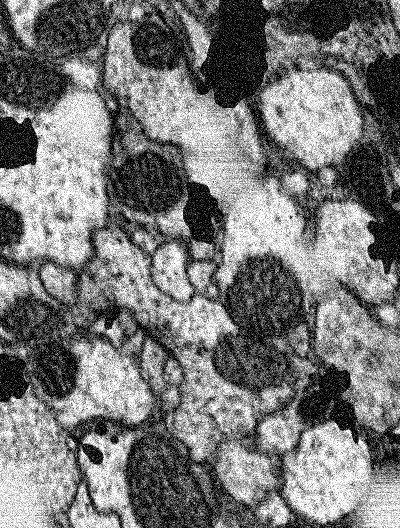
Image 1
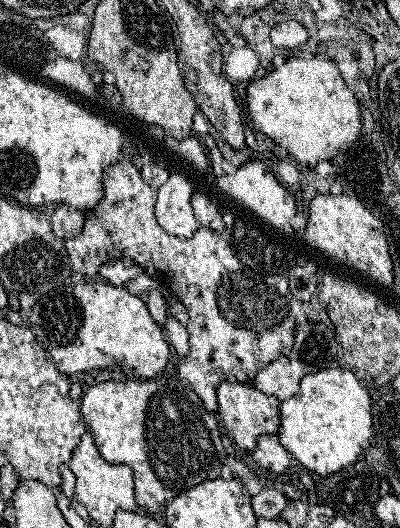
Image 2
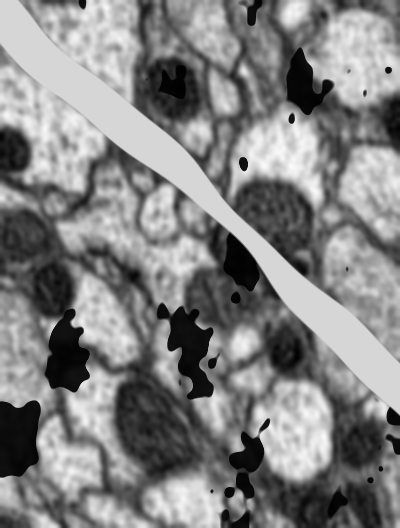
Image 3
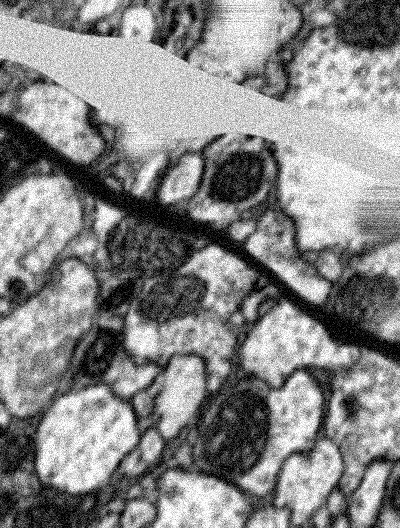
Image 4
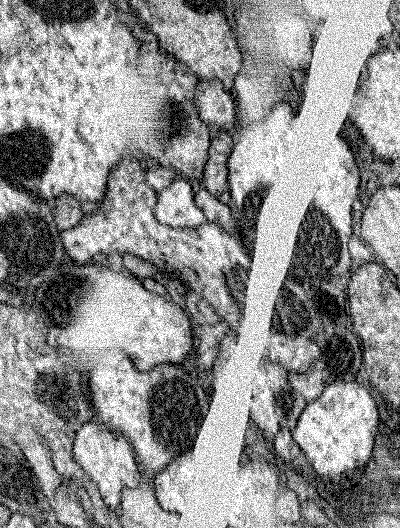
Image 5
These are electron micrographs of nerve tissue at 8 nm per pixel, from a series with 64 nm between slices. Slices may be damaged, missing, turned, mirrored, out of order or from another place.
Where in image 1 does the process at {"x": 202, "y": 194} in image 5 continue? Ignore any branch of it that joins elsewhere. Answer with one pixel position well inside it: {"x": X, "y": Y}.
{"x": 200, "y": 273}

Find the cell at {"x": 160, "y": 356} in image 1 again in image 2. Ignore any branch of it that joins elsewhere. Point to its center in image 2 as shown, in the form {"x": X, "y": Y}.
{"x": 156, "y": 304}

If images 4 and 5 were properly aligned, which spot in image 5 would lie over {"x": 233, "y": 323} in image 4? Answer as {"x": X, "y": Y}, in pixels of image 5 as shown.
{"x": 197, "y": 315}

